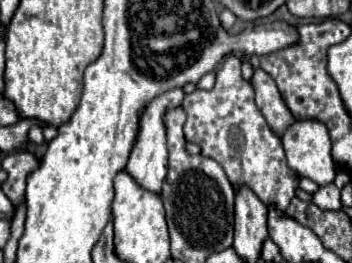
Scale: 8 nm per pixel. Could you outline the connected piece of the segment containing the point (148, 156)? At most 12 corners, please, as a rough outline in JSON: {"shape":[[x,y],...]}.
{"shape":[[182,88],[154,98],[126,170],[146,190],[160,192],[168,174],[168,110],[184,100]]}

